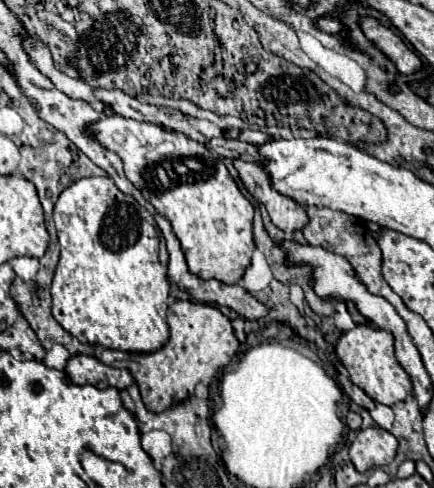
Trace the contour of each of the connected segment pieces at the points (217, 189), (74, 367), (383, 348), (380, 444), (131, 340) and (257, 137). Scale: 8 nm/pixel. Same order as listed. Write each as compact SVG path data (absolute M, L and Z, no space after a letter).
M104 116L88 132L96 142L122 158L126 178L170 220L172 230L188 254L190 272L196 272L204 280L216 278L224 284L238 284L254 252L254 208L240 192L224 162L212 156L208 146L152 122Z
M74 356L68 360L66 368L68 376L72 378L74 384L92 384L96 388L118 388L124 390L128 386L132 386L134 378L126 368L112 368L102 364L98 358L94 356Z
M358 324L356 328L342 334L336 344L336 354L346 366L350 380L374 402L392 406L396 402L402 402L412 392L412 380L394 356L394 336L388 330L382 330L374 324Z
M378 426L358 430L356 440L350 444L350 460L358 472L368 472L374 466L386 466L394 460L398 440Z
M96 176L82 178L60 194L54 206L54 224L60 242L60 260L50 292L52 316L58 324L80 342L124 352L158 350L170 336L166 324L170 282L166 278L166 268L158 262L160 234L154 226L156 222L152 220L152 214L140 206L134 196L120 192L112 178Z
M242 130L240 140L244 140L244 142L252 142L252 144L266 144L266 142L272 140L272 136L264 134L264 132L260 132L260 130Z

